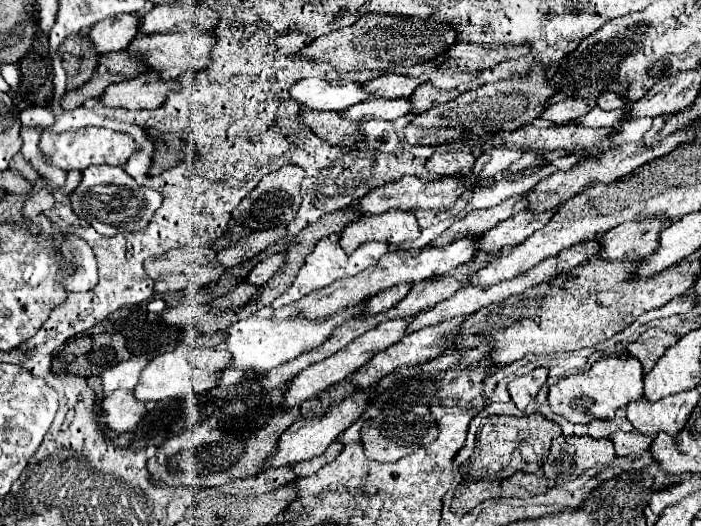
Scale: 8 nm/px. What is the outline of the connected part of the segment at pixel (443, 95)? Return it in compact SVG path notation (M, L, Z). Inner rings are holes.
M423 83L421 87L415 89L415 93L409 97L413 101L413 115L419 115L431 107L437 107L449 99L453 99L457 95L457 91L445 91L445 89L437 89L433 87L433 83Z

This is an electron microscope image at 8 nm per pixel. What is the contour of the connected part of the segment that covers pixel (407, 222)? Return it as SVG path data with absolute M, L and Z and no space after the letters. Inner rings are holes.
M387 211L379 215L367 215L345 225L339 237L339 245L345 253L353 253L367 241L383 241L399 245L419 237L419 225L411 211Z

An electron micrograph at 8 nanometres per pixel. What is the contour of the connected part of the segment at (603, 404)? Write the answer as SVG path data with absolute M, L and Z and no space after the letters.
M603 357L589 371L559 379L549 389L549 405L553 413L563 415L571 423L589 423L593 419L611 419L619 407L643 397L643 369L635 357Z

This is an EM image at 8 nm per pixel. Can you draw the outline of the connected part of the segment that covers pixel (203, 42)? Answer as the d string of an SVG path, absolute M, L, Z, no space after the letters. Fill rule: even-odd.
M205 31L191 33L153 33L137 37L127 49L137 49L137 53L145 53L149 57L149 67L157 69L161 77L175 79L187 71L201 71L211 63L211 49L215 45L215 35Z

